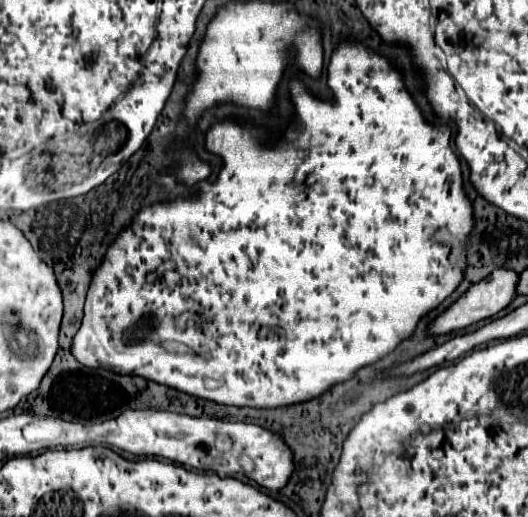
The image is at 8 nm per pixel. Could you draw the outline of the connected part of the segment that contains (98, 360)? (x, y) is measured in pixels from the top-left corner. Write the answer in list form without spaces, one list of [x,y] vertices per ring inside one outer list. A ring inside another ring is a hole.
[[[341,44],[337,46],[337,50],[333,52],[331,60],[327,66],[327,83],[330,90],[333,90],[333,102],[323,102],[322,99],[311,96],[307,94],[307,90],[303,88],[301,90],[301,84],[297,80],[291,82],[291,96],[293,96],[293,102],[295,102],[295,107],[297,108],[297,120],[296,122],[286,122],[284,124],[287,129],[276,129],[276,130],[286,130],[287,132],[281,137],[284,137],[283,141],[288,143],[293,143],[293,150],[284,150],[286,146],[281,146],[281,148],[268,148],[267,136],[265,132],[255,132],[251,130],[247,124],[245,126],[239,126],[231,120],[227,122],[221,122],[221,124],[215,124],[209,134],[207,134],[207,150],[221,156],[223,158],[223,168],[217,176],[217,182],[211,186],[211,188],[205,188],[189,198],[177,198],[175,202],[169,202],[169,204],[155,204],[155,206],[149,206],[149,208],[143,208],[139,214],[137,214],[137,220],[133,220],[133,224],[125,230],[125,236],[119,236],[113,244],[113,248],[109,248],[109,252],[105,254],[105,264],[101,264],[101,268],[97,270],[97,276],[93,278],[93,284],[87,292],[87,302],[85,302],[85,318],[81,321],[81,328],[79,332],[75,334],[73,338],[73,344],[71,344],[71,354],[77,362],[81,362],[83,366],[89,366],[89,368],[105,368],[105,370],[111,370],[111,372],[117,372],[117,374],[137,374],[137,376],[143,376],[147,380],[155,380],[159,384],[165,384],[165,386],[171,386],[171,388],[177,388],[181,392],[187,392],[187,394],[193,394],[197,398],[205,398],[205,400],[213,400],[213,402],[219,402],[219,404],[229,404],[229,406],[251,406],[251,408],[277,408],[277,406],[285,406],[285,404],[295,404],[295,402],[305,402],[305,400],[311,400],[311,398],[317,398],[319,394],[323,394],[325,390],[329,390],[333,384],[337,382],[343,382],[347,378],[351,378],[359,368],[367,366],[367,364],[373,364],[377,362],[379,358],[387,356],[403,338],[411,336],[419,318],[423,314],[427,314],[431,308],[439,306],[455,288],[457,284],[461,282],[463,278],[463,266],[465,266],[465,256],[463,256],[463,242],[467,240],[467,232],[471,232],[473,228],[473,210],[471,210],[471,204],[469,200],[465,198],[465,192],[463,192],[463,186],[461,186],[461,166],[459,166],[459,160],[457,156],[453,154],[451,146],[449,146],[449,138],[451,138],[451,132],[449,128],[439,128],[439,126],[431,126],[429,122],[425,122],[421,118],[421,110],[419,106],[415,104],[415,100],[409,96],[409,92],[405,90],[403,82],[401,82],[401,76],[391,68],[391,64],[369,52],[365,46],[361,44]],[[297,174],[305,174],[305,182],[295,182],[297,180]],[[185,312],[193,312],[195,318],[187,318],[183,320],[181,314]]]

